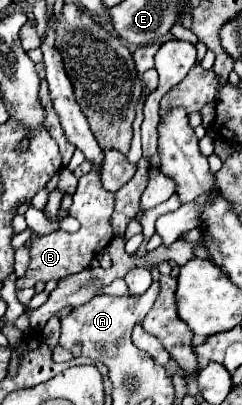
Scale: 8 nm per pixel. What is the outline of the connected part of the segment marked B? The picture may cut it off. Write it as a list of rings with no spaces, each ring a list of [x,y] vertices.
[[[92,169],[90,173],[80,177],[76,193],[72,195],[72,207],[68,211],[74,219],[80,221],[80,231],[76,231],[76,233],[52,231],[50,235],[44,235],[44,237],[32,235],[32,239],[26,241],[30,245],[30,267],[28,267],[26,275],[16,281],[16,287],[18,289],[34,287],[38,281],[50,281],[50,279],[58,281],[70,273],[78,273],[84,267],[88,267],[92,257],[96,257],[98,251],[104,245],[108,245],[114,237],[112,227],[108,223],[112,209],[114,209],[114,193],[110,193],[102,187],[98,171]]]

